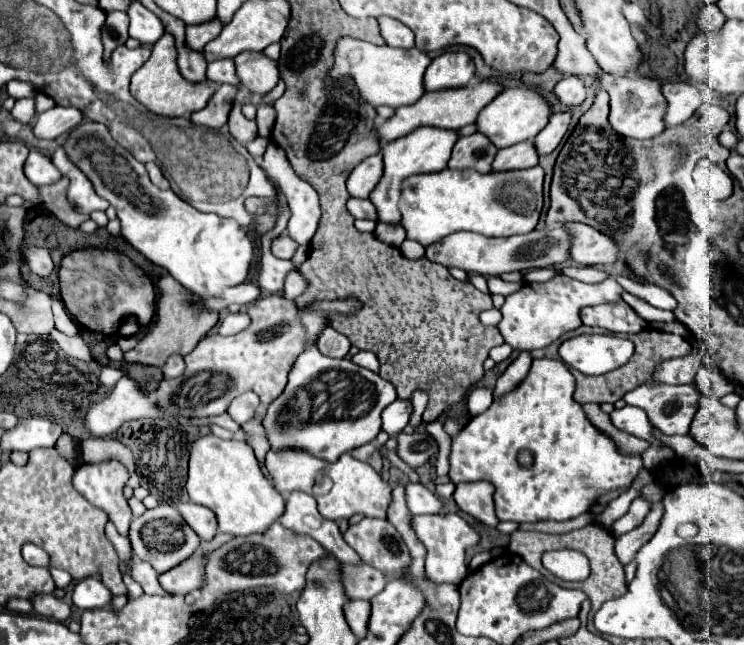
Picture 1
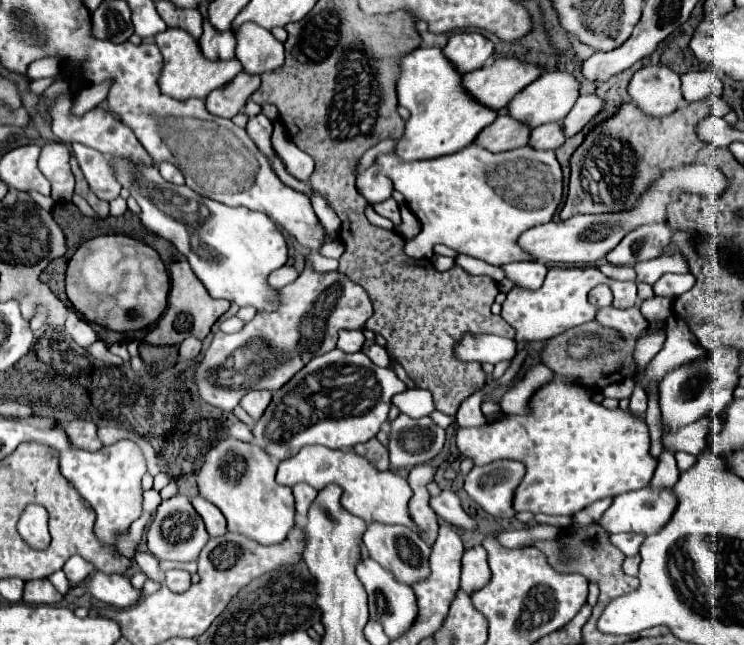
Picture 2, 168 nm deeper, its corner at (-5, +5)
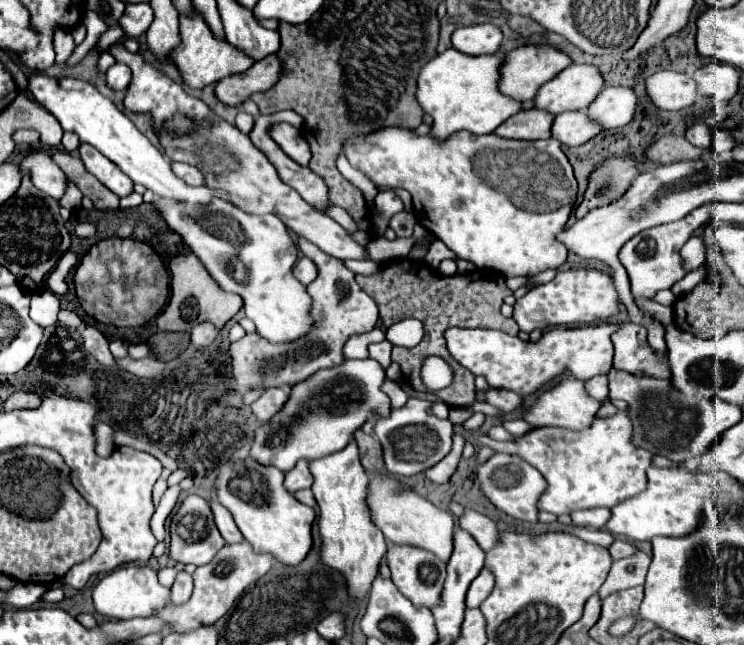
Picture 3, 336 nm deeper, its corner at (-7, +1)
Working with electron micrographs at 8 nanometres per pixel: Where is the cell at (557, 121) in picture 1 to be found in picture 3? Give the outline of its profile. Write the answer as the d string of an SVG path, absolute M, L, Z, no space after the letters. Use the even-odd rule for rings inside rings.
M607 87L585 109L589 121L595 121L601 129L623 127L633 119L637 97L629 87Z

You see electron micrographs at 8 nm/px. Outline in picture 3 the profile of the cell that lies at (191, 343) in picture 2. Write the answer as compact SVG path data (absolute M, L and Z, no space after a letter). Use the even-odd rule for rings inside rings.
M207 323L195 325L195 329L191 329L191 345L195 349L207 347L215 337L217 337L217 329L211 329L211 325L207 325Z

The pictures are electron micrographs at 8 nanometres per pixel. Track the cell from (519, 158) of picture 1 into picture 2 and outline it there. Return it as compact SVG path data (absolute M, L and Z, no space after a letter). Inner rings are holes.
M545 123L531 131L529 145L535 149L557 149L565 143L565 139L561 123Z

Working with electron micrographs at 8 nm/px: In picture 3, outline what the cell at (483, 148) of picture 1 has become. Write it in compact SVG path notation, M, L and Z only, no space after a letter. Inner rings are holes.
M527 109L527 111L519 111L513 117L509 117L493 133L503 139L519 139L519 141L547 139L551 137L549 133L551 121L553 117L549 113L543 113L539 109Z

